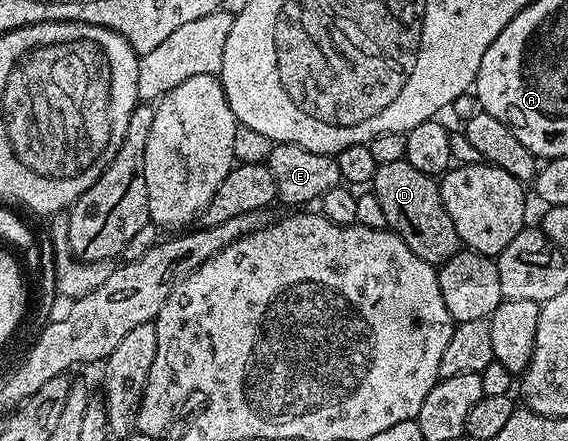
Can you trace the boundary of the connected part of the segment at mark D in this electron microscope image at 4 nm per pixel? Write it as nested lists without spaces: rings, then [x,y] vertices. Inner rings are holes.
[[[408,161],[382,163],[376,166],[376,174],[370,186],[376,192],[376,205],[384,216],[383,224],[396,233],[426,263],[442,266],[446,259],[460,252],[462,242],[458,231],[454,231],[454,219],[446,215],[446,207],[440,198],[440,186],[437,178],[430,173],[410,167]]]

